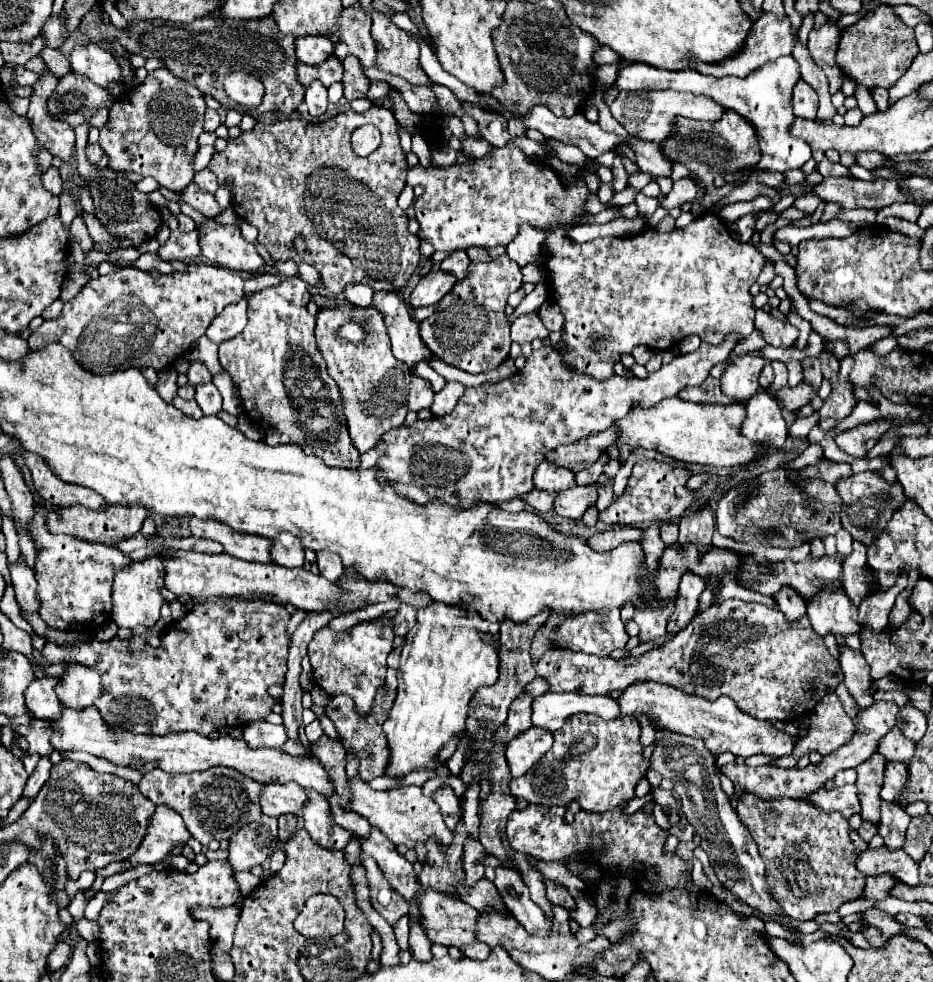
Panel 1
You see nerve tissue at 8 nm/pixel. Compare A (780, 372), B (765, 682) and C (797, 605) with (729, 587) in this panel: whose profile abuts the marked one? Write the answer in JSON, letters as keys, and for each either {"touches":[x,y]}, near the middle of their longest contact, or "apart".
{"A":"apart","B":{"touches":[745,601]},"C":{"touches":[776,602]}}

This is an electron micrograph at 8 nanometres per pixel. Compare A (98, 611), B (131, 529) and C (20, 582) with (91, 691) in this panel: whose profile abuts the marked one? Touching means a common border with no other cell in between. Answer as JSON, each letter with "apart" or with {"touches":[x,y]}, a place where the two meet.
{"A":"apart","B":"apart","C":"apart"}

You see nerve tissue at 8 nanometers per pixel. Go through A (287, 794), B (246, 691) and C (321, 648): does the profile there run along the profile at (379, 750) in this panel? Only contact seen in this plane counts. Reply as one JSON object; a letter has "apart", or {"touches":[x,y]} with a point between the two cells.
{"A":"apart","B":"apart","C":{"touches":[375,695]}}

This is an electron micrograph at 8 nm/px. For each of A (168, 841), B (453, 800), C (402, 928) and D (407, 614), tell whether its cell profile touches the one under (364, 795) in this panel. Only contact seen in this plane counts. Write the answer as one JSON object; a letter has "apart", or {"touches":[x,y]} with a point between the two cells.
{"A":"apart","B":{"touches":[441,814]},"C":"apart","D":"apart"}

